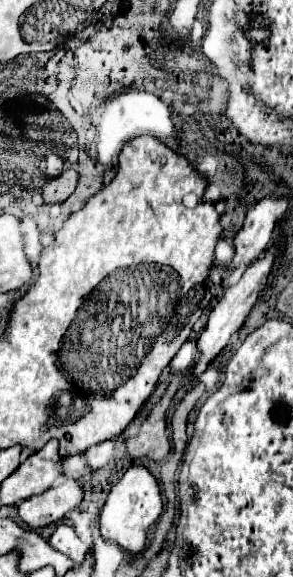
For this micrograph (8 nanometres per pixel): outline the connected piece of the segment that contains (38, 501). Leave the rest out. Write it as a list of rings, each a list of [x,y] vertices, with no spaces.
[[[68,479],[54,489],[48,489],[46,493],[22,501],[18,505],[18,517],[32,529],[48,527],[52,523],[58,523],[68,511],[78,507],[82,497],[82,483]]]

